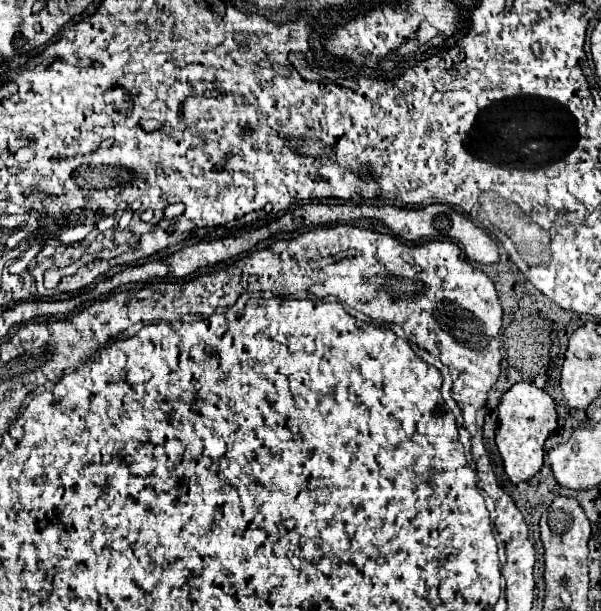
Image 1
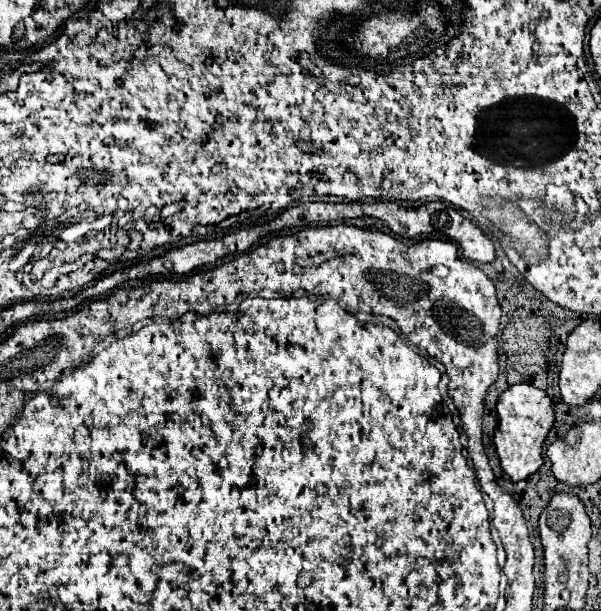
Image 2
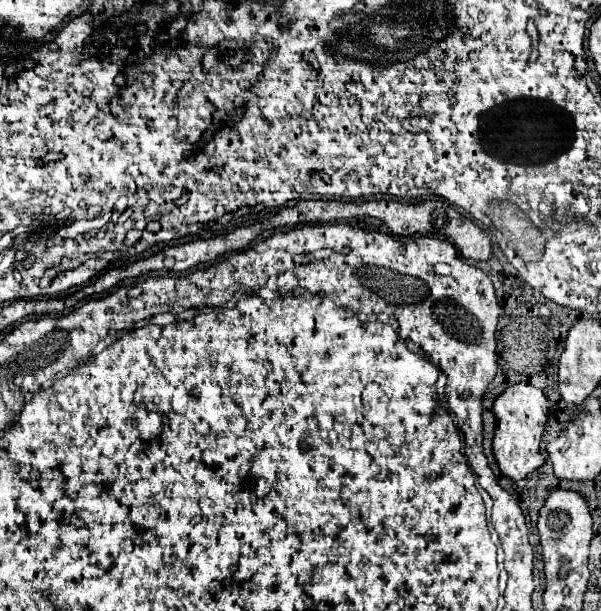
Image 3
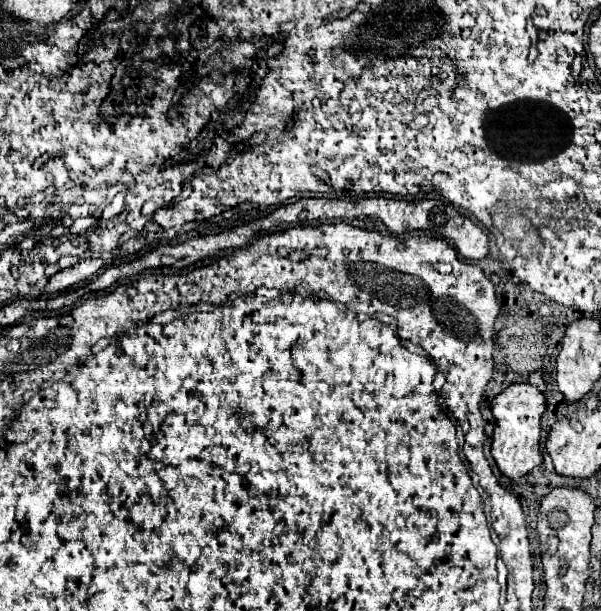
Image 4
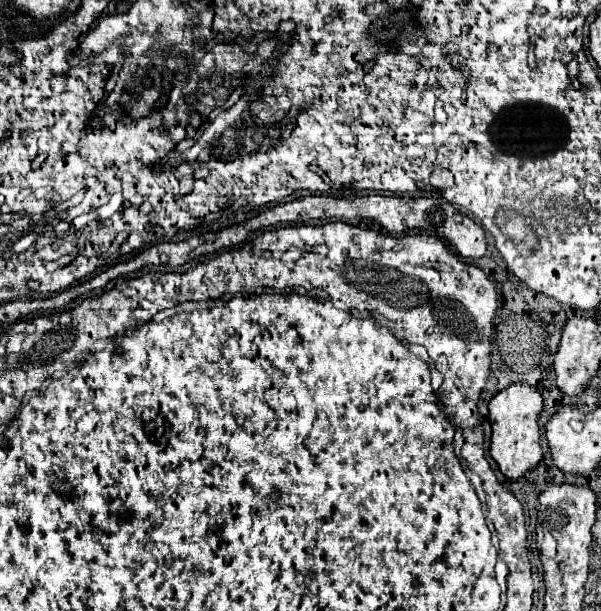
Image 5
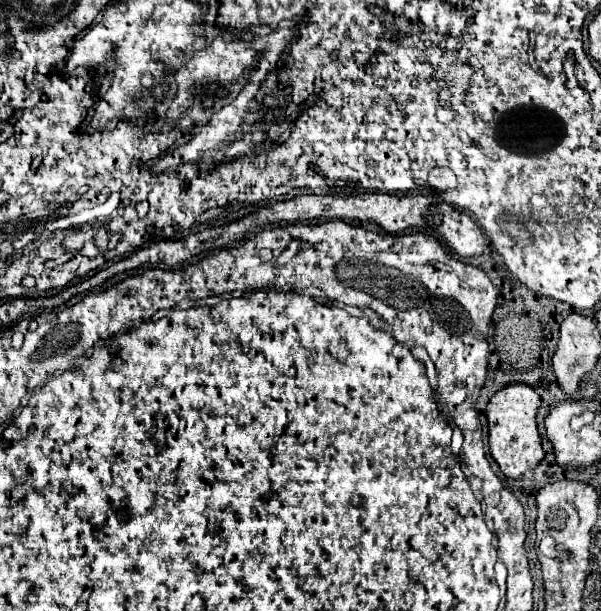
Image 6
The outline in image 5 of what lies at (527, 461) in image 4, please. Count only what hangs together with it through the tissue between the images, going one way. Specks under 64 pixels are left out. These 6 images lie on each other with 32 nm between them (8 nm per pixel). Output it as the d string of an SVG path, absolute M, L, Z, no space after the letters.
M512 384L506 390L498 392L488 410L490 410L490 422L492 422L492 446L490 454L496 460L500 472L508 476L510 480L518 480L524 476L528 470L540 464L542 460L542 450L540 450L540 426L538 426L538 416L544 408L542 394L528 386L528 384Z

